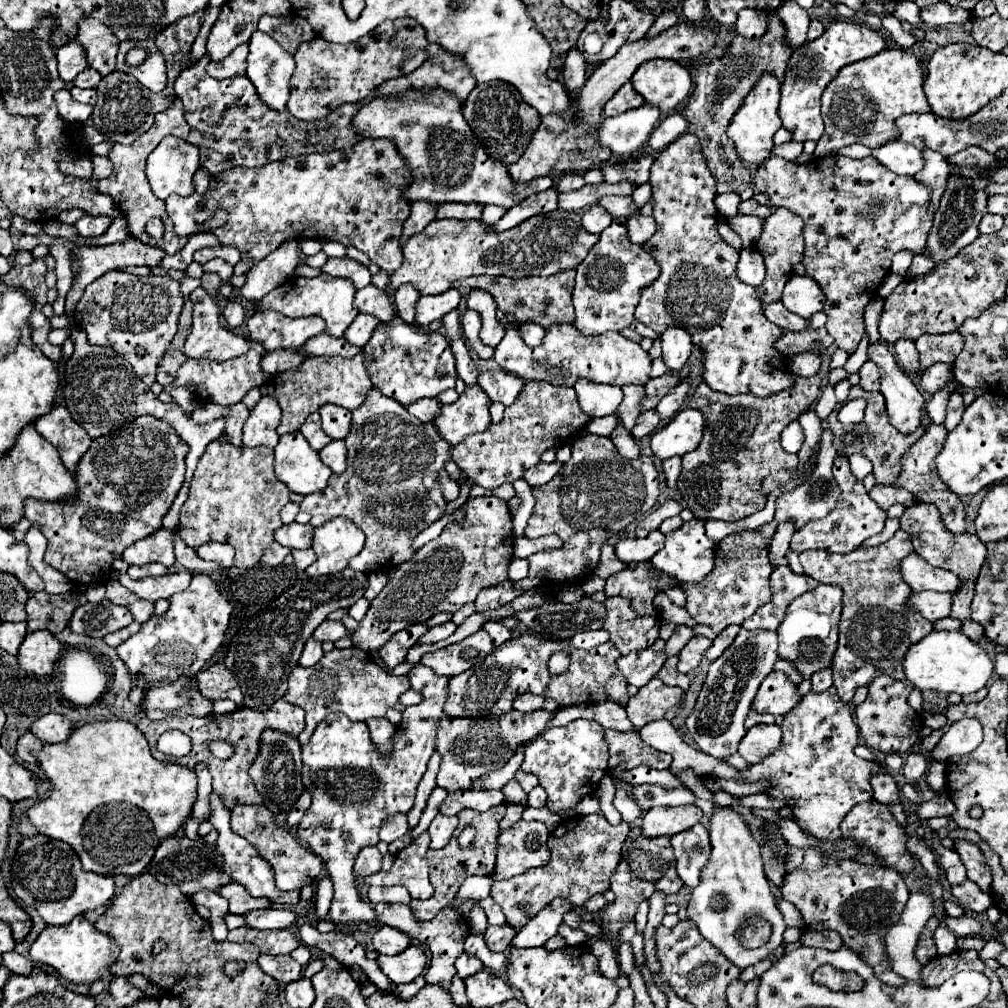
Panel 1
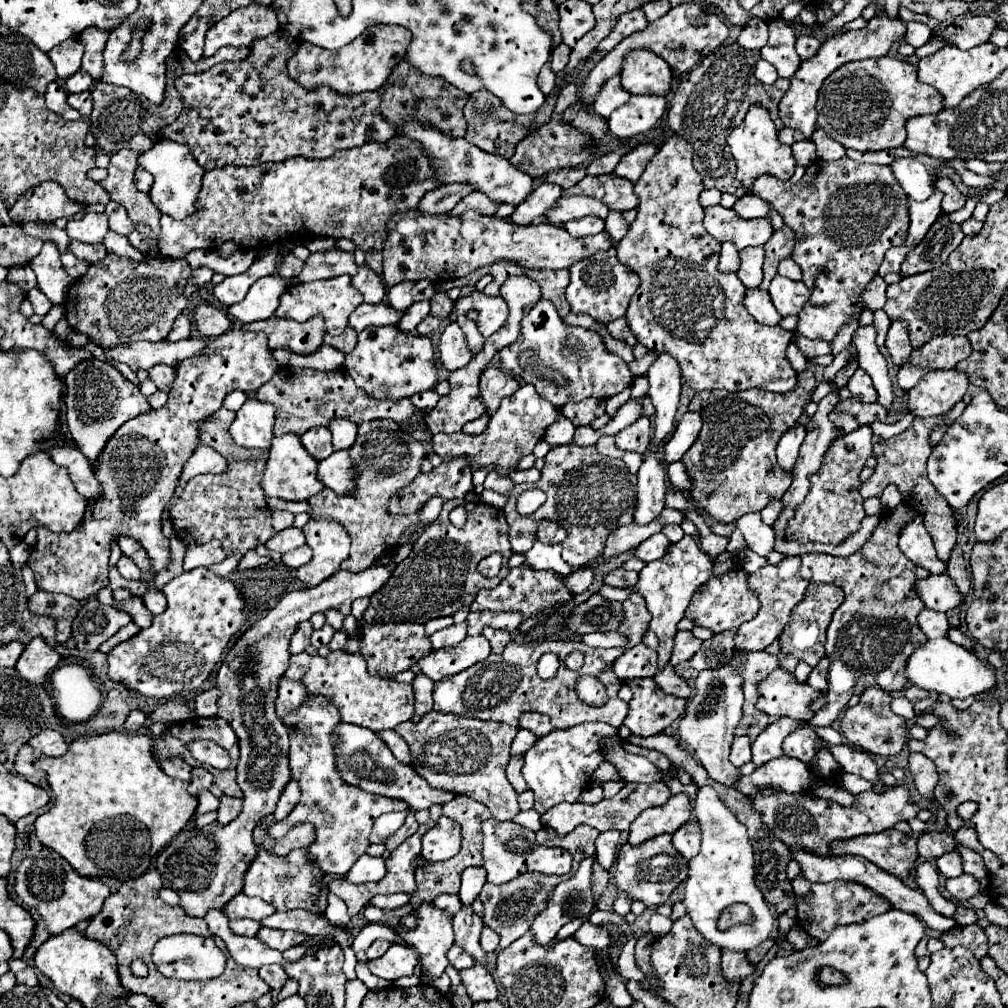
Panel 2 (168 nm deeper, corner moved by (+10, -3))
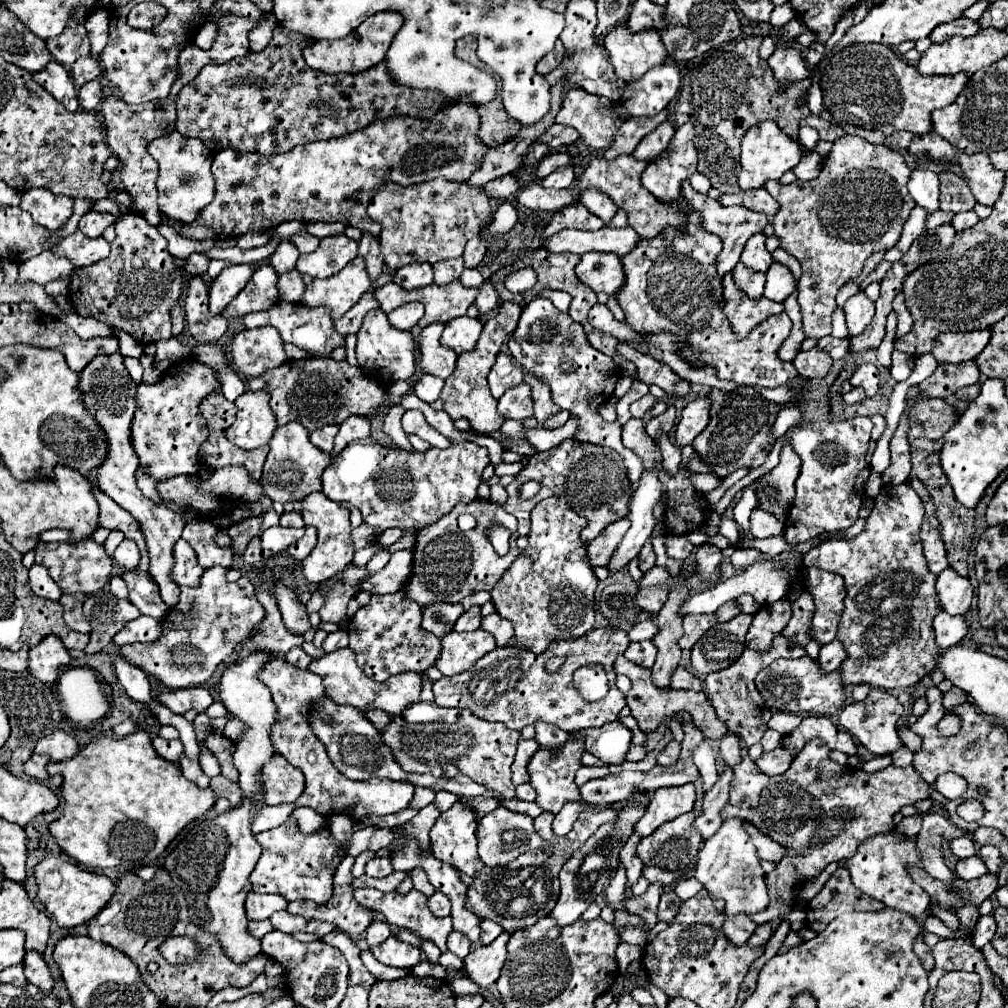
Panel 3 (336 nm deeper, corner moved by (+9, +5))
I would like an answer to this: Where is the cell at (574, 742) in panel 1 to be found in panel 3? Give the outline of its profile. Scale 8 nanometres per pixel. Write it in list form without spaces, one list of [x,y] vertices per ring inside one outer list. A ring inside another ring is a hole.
[[[569,735],[567,739],[567,747],[563,747],[563,751],[547,751],[543,747],[539,747],[539,751],[531,757],[531,763],[527,765],[527,771],[531,775],[531,785],[537,791],[537,799],[535,803],[551,813],[559,813],[559,809],[563,807],[565,801],[579,801],[579,787],[575,785],[575,773],[581,767],[581,755],[583,755],[583,737],[581,735]]]

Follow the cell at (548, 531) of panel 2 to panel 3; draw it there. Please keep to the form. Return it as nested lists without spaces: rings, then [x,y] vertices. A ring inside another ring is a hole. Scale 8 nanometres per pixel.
[[[549,497],[539,501],[531,511],[529,547],[521,551],[515,563],[505,571],[503,579],[499,579],[499,583],[495,583],[495,587],[491,589],[491,601],[497,613],[513,623],[515,641],[533,653],[543,653],[551,641],[581,637],[589,633],[593,627],[595,621],[593,597],[597,589],[597,577],[589,565],[585,543],[579,539],[579,531],[585,525],[587,521],[573,509],[569,509],[563,497]]]

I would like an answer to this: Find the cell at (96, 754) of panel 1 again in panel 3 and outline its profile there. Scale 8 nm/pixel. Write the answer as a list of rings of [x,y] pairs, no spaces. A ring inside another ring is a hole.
[[[135,731],[121,739],[93,739],[79,749],[75,757],[63,763],[51,763],[49,771],[53,769],[63,775],[61,795],[65,799],[65,809],[57,821],[49,823],[49,833],[73,861],[85,867],[123,867],[125,871],[139,871],[151,865],[187,823],[201,817],[215,803],[215,793],[211,789],[199,789],[183,777],[177,765],[157,755],[147,731]]]

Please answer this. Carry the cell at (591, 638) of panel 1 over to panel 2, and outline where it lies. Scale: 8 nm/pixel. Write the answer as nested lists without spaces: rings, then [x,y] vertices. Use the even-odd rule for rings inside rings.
[[[610,631],[610,633],[590,633],[584,635],[582,641],[590,647],[626,647],[628,639],[620,631]]]

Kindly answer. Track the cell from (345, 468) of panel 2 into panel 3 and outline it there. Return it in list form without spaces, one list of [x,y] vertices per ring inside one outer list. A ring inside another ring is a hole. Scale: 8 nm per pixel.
[[[367,437],[363,441],[349,443],[339,455],[331,459],[331,465],[327,467],[327,471],[323,471],[323,493],[337,503],[349,501],[363,513],[365,523],[379,527],[381,531],[389,527],[423,529],[425,525],[435,523],[435,519],[439,519],[441,515],[449,513],[457,503],[469,503],[477,497],[477,485],[481,483],[481,473],[487,467],[487,463],[487,449],[469,441],[453,443],[447,449],[433,447],[425,453],[411,453],[395,447],[381,447],[371,437]]]

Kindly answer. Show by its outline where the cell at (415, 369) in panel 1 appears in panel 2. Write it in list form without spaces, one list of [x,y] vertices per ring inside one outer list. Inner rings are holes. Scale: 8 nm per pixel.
[[[396,325],[366,327],[358,335],[358,345],[346,355],[344,363],[356,385],[376,399],[398,401],[402,397],[412,397],[414,393],[428,391],[438,381],[438,369],[434,363],[434,347],[428,337],[410,335],[398,331]]]

